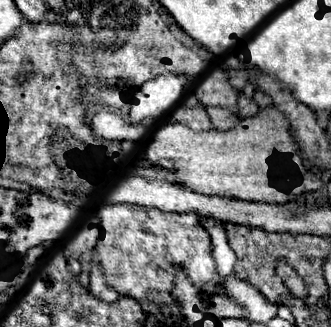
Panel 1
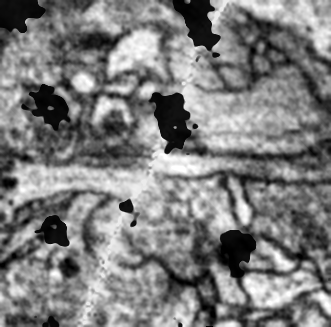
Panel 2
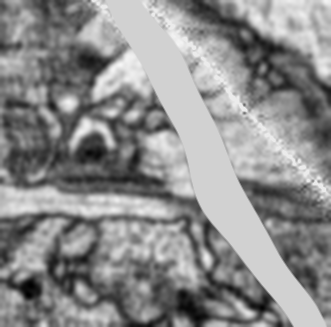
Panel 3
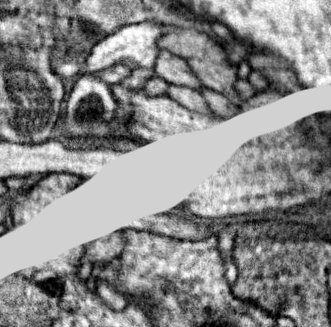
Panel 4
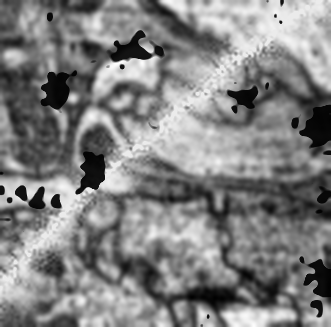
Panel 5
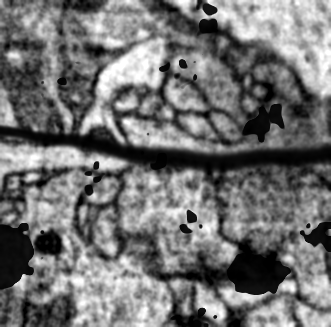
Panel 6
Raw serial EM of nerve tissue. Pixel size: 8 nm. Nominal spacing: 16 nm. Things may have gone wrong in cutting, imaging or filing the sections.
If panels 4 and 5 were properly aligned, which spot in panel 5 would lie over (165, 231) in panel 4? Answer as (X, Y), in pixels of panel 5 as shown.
(157, 194)

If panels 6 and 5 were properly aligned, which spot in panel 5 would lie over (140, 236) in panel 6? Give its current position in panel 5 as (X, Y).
(143, 258)

